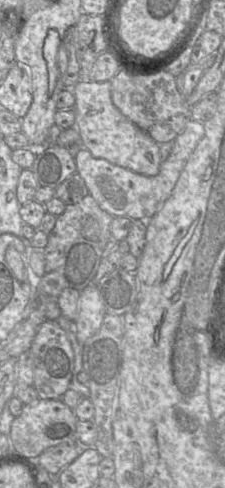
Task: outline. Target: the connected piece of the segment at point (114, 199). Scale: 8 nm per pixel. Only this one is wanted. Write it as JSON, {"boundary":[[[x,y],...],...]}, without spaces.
{"boundary":[[[190,119],[182,132],[173,140],[173,148],[168,158],[161,162],[156,176],[145,176],[112,164],[105,159],[95,158],[83,146],[77,146],[75,153],[76,172],[84,180],[89,194],[100,208],[112,216],[148,221],[170,197],[175,184],[199,141],[204,136],[204,123]]]}

